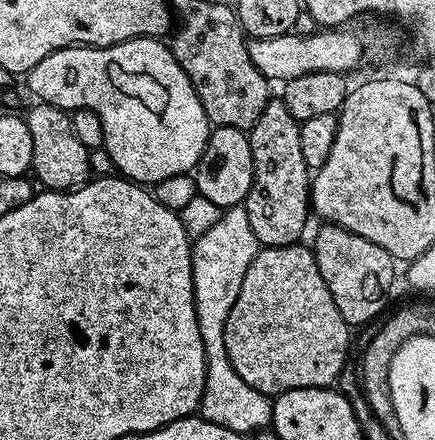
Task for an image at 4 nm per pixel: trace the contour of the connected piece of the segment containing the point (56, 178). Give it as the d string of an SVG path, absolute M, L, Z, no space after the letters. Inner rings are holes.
M34 103L34 108L27 112L25 121L27 130L31 130L31 150L33 151L32 175L37 175L36 183L45 190L68 190L79 188L90 179L90 149L75 138L75 130L71 130L71 115L64 108L56 108L50 104Z

